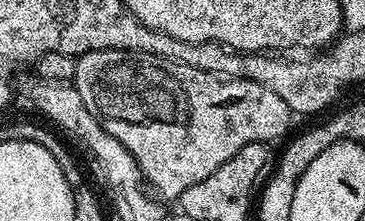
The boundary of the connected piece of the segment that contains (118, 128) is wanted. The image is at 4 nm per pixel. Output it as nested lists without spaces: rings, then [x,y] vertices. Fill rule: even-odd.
[[[137,51],[84,53],[76,60],[73,84],[85,107],[131,152],[144,178],[155,184],[154,192],[164,202],[174,202],[185,187],[213,175],[241,147],[258,141],[272,143],[285,136],[293,120],[285,99],[261,83],[190,69]]]

